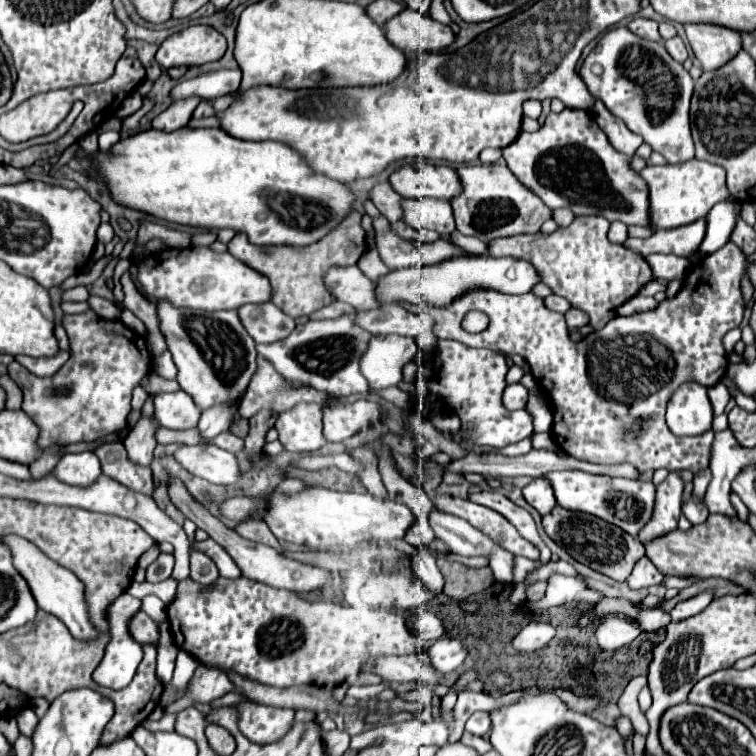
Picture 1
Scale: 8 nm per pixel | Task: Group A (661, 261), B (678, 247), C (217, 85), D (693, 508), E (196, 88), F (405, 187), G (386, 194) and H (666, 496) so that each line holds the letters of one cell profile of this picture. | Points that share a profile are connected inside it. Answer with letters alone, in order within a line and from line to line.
A
B
C E
D
F
G
H

